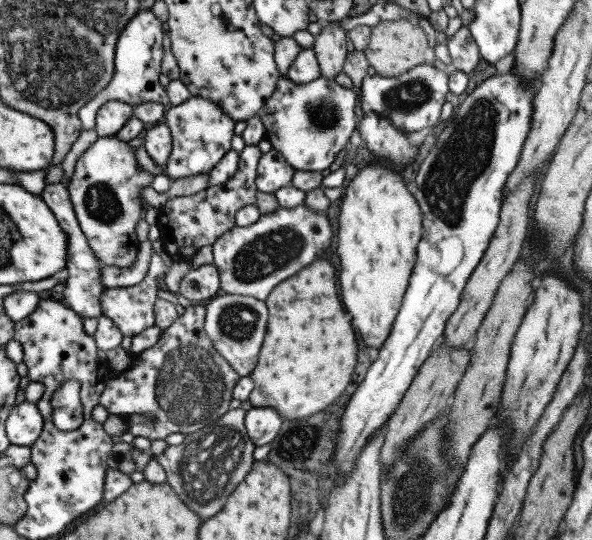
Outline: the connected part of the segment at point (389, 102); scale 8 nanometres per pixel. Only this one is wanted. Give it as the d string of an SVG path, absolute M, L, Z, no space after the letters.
M429 60L414 66L397 77L384 78L377 75L364 77L361 88L363 103L372 111L379 113L400 131L414 133L432 127L439 121L444 95L448 93L448 74L450 68L436 66Z

